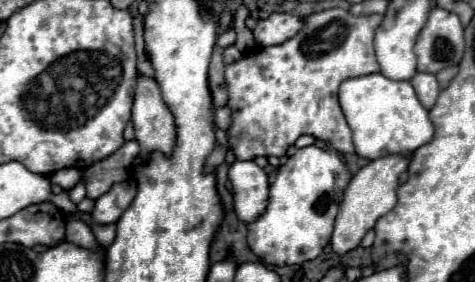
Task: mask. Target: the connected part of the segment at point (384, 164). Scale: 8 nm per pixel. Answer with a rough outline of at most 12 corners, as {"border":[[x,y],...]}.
{"border":[[411,156],[373,160],[351,178],[331,248],[357,248],[395,206]]}

